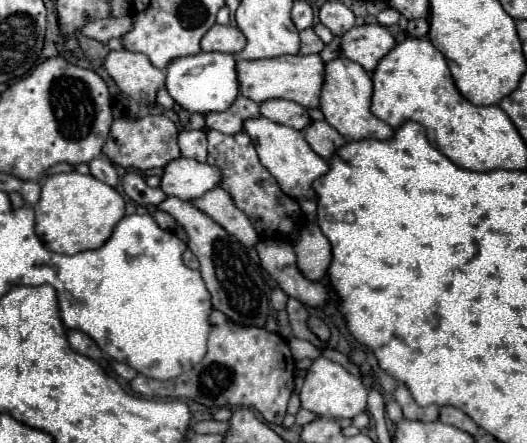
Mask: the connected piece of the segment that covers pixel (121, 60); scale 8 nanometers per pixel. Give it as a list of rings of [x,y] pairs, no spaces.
[[[111,50],[103,66],[125,96],[147,106],[155,104],[155,94],[165,84],[163,70],[155,68],[139,52]]]

